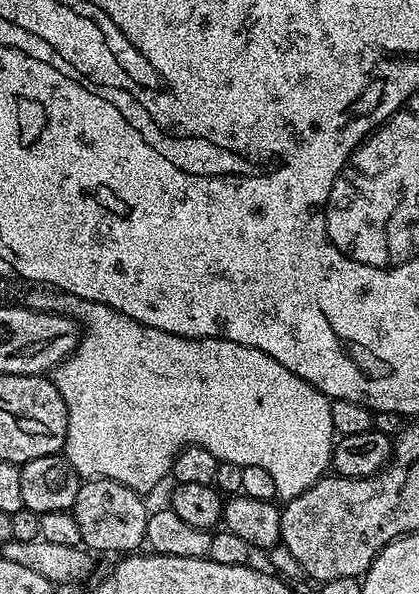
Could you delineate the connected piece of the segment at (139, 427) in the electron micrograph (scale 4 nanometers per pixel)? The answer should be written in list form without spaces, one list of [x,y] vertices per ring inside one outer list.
[[[34,289],[27,299],[25,306],[33,311],[57,311],[59,315],[69,315],[71,319],[77,319],[84,328],[78,340],[78,350],[66,359],[59,367],[54,368],[52,378],[56,389],[60,389],[60,397],[64,397],[66,413],[70,417],[70,428],[66,434],[64,454],[67,461],[74,466],[76,473],[83,479],[111,479],[120,481],[120,485],[128,485],[133,491],[147,493],[162,478],[170,475],[170,467],[174,459],[184,447],[206,447],[208,453],[212,453],[223,463],[235,463],[242,468],[248,465],[260,465],[260,469],[268,469],[272,476],[272,482],[276,485],[276,496],[279,500],[289,501],[300,497],[312,485],[316,485],[331,470],[330,458],[334,452],[336,432],[332,425],[331,400],[322,392],[317,391],[308,381],[296,377],[280,361],[268,357],[268,353],[260,353],[260,349],[252,349],[248,345],[240,345],[236,341],[227,339],[189,339],[180,337],[176,333],[164,333],[164,329],[146,327],[136,322],[132,317],[112,309],[108,305],[93,303],[87,299],[78,299],[75,295],[63,295],[53,289]]]

